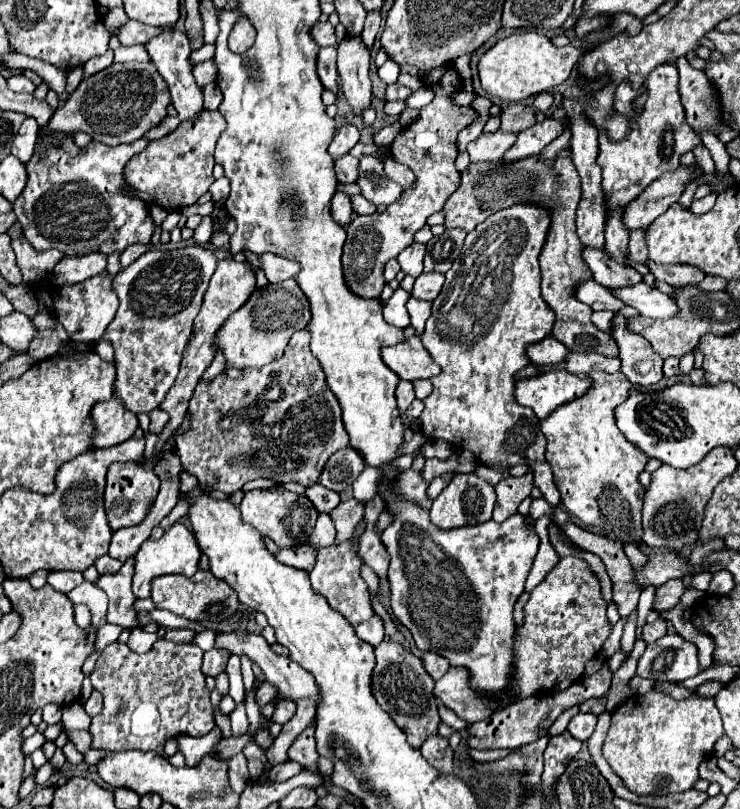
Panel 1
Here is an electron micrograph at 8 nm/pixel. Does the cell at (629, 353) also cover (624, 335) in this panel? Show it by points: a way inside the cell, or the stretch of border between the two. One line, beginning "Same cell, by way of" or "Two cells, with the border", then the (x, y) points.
Same cell, by way of (627, 344)

